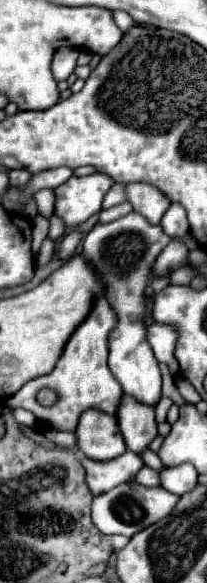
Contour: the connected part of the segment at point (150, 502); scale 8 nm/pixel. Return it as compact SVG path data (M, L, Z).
M129 482L129 484L117 486L105 494L95 496L93 506L91 506L91 518L93 518L93 524L103 534L123 534L123 536L131 538L133 534L141 532L143 528L169 516L177 502L179 502L179 496L167 492L161 486L159 488L145 488L137 482Z

